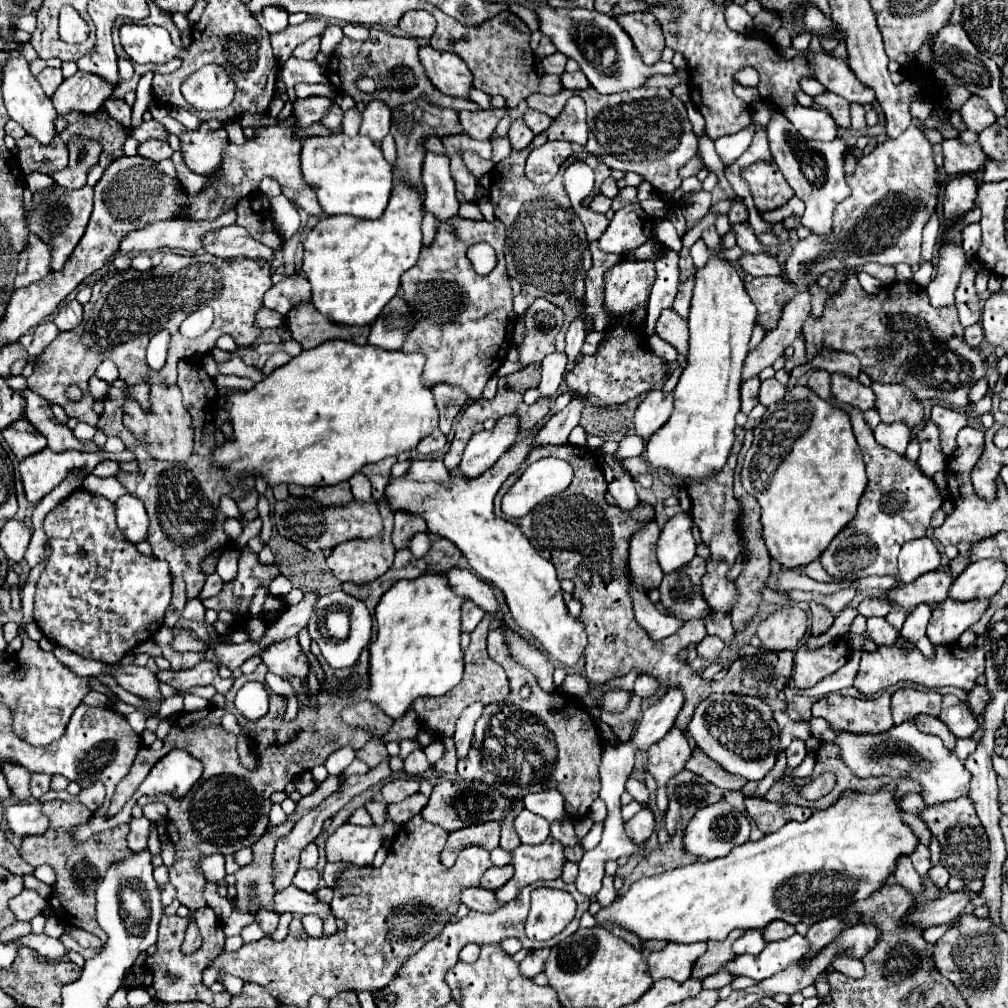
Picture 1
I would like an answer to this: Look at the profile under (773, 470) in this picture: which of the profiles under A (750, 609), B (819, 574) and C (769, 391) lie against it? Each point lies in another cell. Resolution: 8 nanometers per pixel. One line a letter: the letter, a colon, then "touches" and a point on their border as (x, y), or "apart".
A: touches (760, 518)
B: touches (810, 562)
C: touches (777, 400)

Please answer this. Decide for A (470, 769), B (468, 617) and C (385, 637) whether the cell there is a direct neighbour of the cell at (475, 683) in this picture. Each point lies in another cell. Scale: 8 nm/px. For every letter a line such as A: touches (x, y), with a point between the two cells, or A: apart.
A: touches (503, 670)
B: touches (478, 622)
C: touches (448, 690)

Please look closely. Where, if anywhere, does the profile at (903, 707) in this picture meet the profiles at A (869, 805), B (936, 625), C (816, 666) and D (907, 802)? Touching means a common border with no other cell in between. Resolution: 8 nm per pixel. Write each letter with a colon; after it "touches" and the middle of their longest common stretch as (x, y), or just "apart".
A: apart
B: apart
C: apart
D: apart

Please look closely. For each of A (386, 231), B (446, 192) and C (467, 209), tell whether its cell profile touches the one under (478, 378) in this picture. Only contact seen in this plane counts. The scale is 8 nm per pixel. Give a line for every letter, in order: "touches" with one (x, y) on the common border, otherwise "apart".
A: touches (409, 268)
B: touches (448, 219)
C: touches (469, 218)

